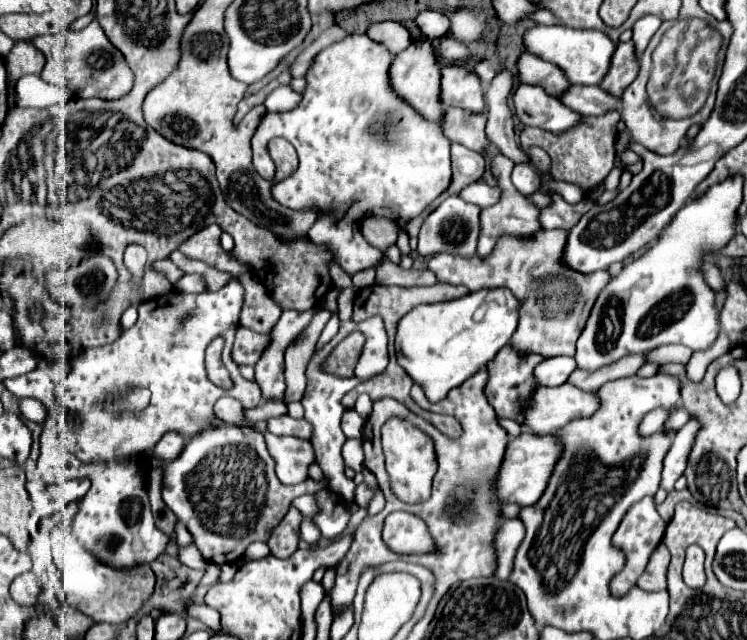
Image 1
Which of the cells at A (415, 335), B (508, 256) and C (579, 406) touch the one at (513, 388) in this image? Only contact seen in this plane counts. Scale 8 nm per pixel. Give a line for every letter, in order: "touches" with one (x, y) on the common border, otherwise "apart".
A: touches (495, 356)
B: touches (525, 353)
C: touches (523, 403)

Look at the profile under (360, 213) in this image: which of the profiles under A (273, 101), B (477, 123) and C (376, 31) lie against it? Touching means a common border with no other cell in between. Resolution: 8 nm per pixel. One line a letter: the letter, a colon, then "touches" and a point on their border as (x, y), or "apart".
A: touches (286, 111)
B: touches (443, 133)
C: touches (379, 43)

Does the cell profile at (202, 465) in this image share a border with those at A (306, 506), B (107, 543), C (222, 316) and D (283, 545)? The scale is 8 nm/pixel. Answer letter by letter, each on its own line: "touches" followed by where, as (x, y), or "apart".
A: touches (299, 495)
B: touches (147, 459)
C: touches (197, 433)
D: touches (277, 524)

